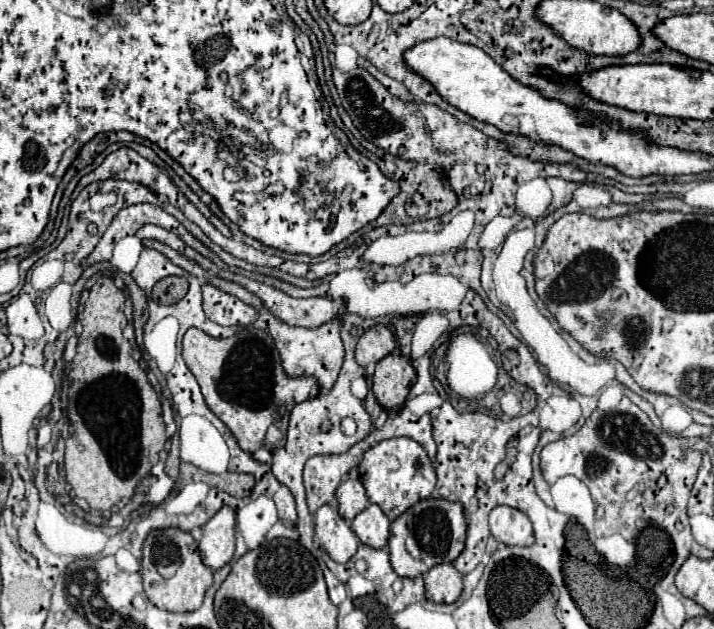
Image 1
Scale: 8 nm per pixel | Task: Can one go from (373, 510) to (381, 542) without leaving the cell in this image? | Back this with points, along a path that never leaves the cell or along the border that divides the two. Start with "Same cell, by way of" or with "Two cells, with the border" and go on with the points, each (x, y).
Same cell, by way of (376, 539)

